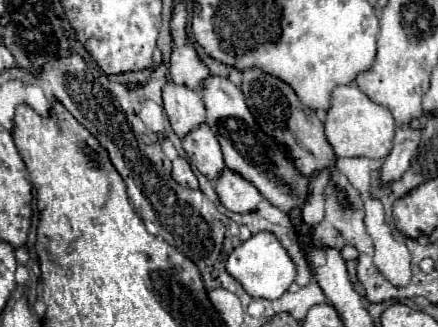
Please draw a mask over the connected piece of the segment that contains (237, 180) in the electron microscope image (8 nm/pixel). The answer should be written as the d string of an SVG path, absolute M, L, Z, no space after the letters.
M224 169L220 173L214 187L222 205L234 213L252 213L258 209L262 201L260 191L250 181L242 179L238 173L230 169Z

